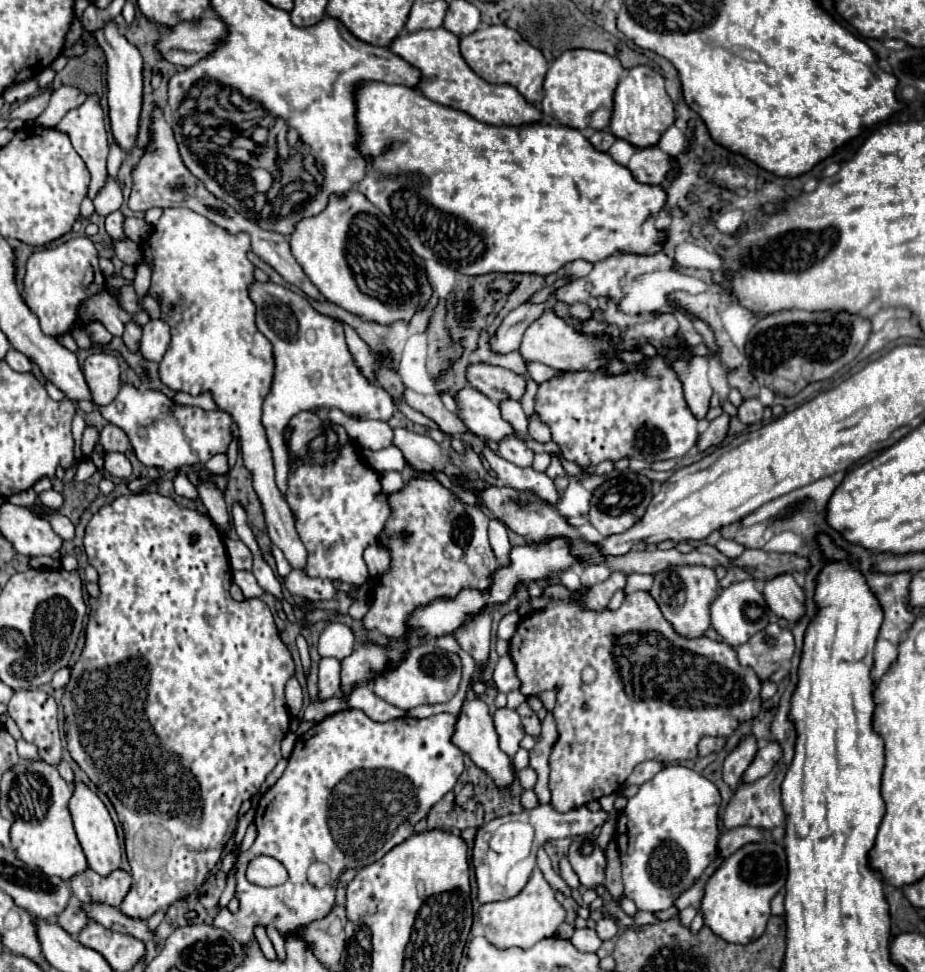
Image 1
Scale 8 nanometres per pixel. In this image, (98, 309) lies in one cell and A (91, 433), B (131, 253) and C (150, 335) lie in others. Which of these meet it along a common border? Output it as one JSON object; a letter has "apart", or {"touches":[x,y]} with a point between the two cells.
{"A":"apart","B":"apart","C":"apart"}

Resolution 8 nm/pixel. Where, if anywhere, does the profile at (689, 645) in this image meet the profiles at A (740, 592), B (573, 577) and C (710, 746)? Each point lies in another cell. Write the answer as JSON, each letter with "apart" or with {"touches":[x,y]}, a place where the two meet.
{"A":{"touches":[729,643]},"B":{"touches":[566,587]},"C":{"touches":[706,736]}}

